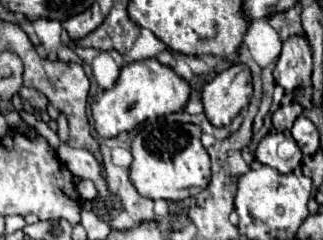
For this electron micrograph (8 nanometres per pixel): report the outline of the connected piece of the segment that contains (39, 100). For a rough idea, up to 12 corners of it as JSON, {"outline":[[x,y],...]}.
{"outline":[[20,88],[20,96],[34,108],[46,110],[48,98],[36,88]]}

